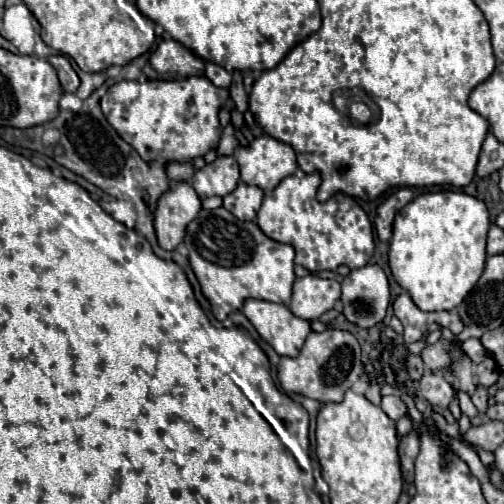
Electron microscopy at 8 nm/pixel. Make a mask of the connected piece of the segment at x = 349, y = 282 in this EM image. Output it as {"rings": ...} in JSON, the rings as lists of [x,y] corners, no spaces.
{"rings":[[[377,264],[351,270],[341,282],[343,288],[343,316],[359,326],[373,328],[383,322],[391,300],[389,280]]]}

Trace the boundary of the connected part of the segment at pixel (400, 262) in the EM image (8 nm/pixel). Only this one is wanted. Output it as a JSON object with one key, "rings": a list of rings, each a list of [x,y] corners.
{"rings":[[[453,190],[425,192],[411,200],[393,222],[389,266],[397,284],[425,310],[453,310],[471,292],[487,260],[485,240],[491,226],[485,202]]]}

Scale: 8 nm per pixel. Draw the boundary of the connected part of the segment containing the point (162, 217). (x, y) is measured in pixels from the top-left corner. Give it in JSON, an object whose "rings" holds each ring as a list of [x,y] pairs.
{"rings":[[[177,182],[171,190],[163,192],[153,210],[153,218],[155,218],[153,226],[157,232],[159,246],[165,250],[175,250],[183,242],[185,226],[199,214],[199,210],[201,210],[201,200],[199,200],[197,192],[193,192],[193,186],[189,182]]]}

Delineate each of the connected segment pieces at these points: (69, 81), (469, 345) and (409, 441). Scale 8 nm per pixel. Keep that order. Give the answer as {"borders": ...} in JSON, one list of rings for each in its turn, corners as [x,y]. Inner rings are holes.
{"borders":[[[[51,56],[49,58],[49,64],[57,70],[59,80],[61,80],[61,86],[63,86],[65,92],[75,92],[79,88],[79,76],[73,70],[71,62],[67,60],[67,56]]],[[[477,338],[465,340],[465,342],[463,342],[463,352],[467,352],[471,358],[481,358],[481,360],[485,360],[485,356],[487,356],[483,344],[481,344]]],[[[411,430],[407,436],[399,442],[399,458],[401,458],[401,472],[407,482],[413,482],[413,462],[419,454],[419,436],[415,430]]]]}

